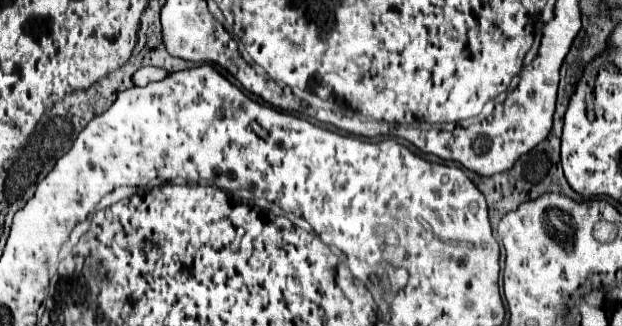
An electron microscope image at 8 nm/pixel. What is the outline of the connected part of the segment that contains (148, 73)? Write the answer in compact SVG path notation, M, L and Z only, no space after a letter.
M142 67L142 69L138 69L138 71L132 75L132 83L138 85L138 87L144 87L144 85L148 85L148 83L152 83L152 81L164 79L166 75L168 75L168 73L166 73L164 69L160 69L160 67Z

